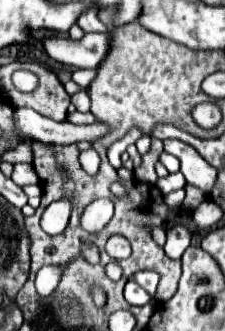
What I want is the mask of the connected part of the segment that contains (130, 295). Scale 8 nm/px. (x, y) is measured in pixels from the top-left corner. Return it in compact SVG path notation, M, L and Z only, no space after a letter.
M129 280L125 286L125 300L133 306L143 306L151 302L151 296L135 280Z

